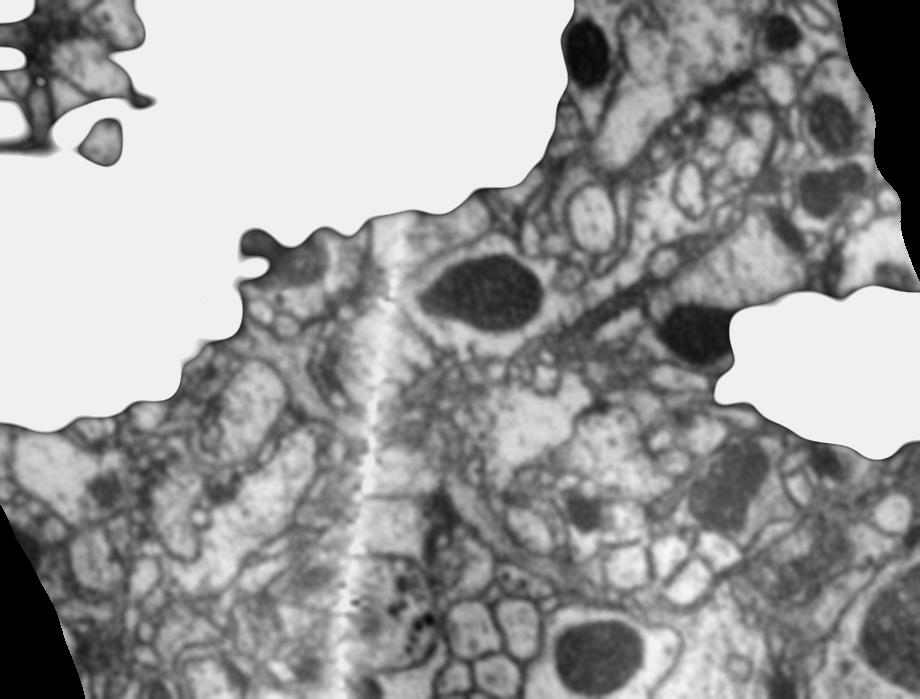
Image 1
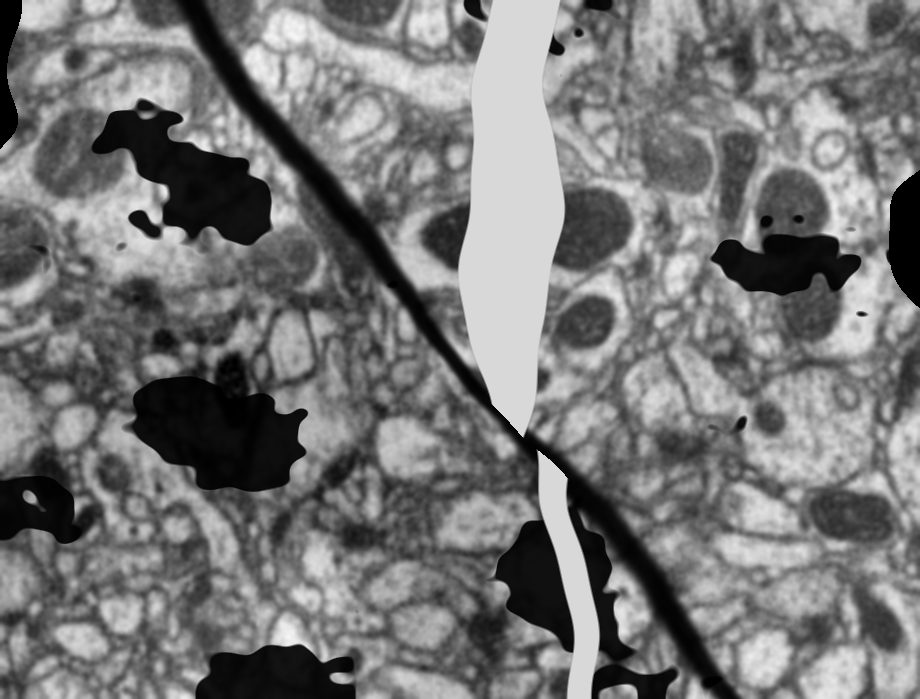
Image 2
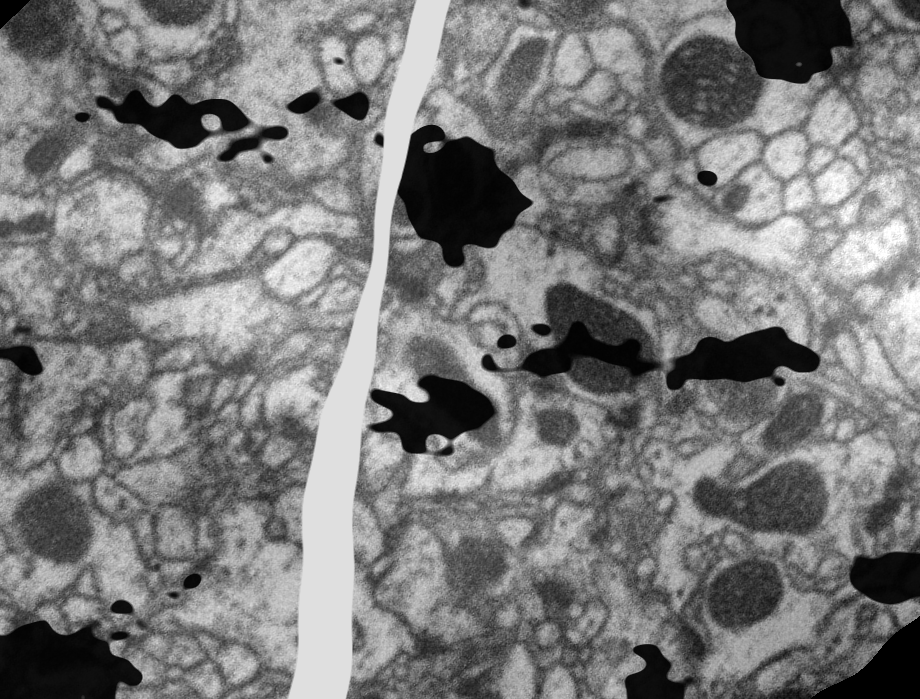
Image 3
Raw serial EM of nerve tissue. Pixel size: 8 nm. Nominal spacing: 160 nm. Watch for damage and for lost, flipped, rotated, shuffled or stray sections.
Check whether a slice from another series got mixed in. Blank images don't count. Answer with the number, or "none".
none

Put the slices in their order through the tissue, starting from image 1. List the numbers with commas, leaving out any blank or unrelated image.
1, 3, 2

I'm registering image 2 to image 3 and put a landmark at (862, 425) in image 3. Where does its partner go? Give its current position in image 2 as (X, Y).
(781, 105)

